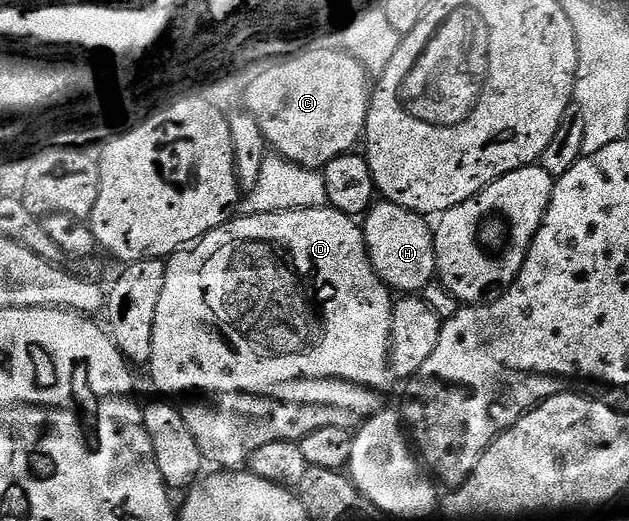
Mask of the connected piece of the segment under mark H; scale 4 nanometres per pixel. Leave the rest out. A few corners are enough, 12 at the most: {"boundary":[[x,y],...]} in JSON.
{"boundary":[[385,200],[361,228],[379,278],[396,294],[436,280],[424,214]]}

